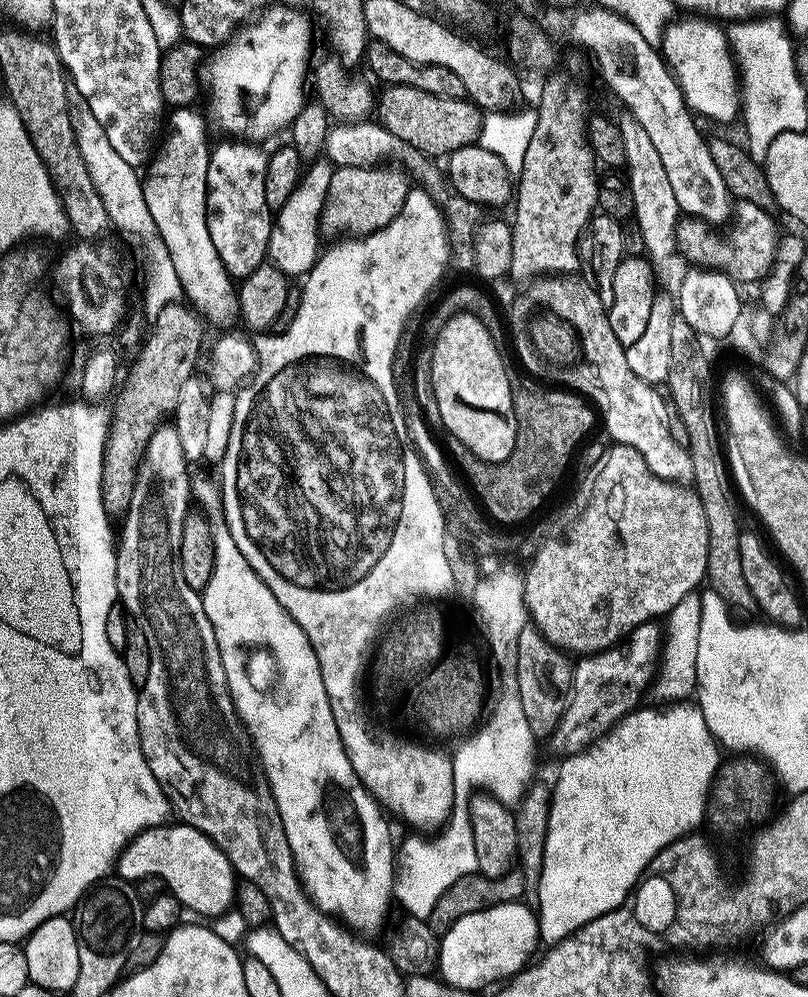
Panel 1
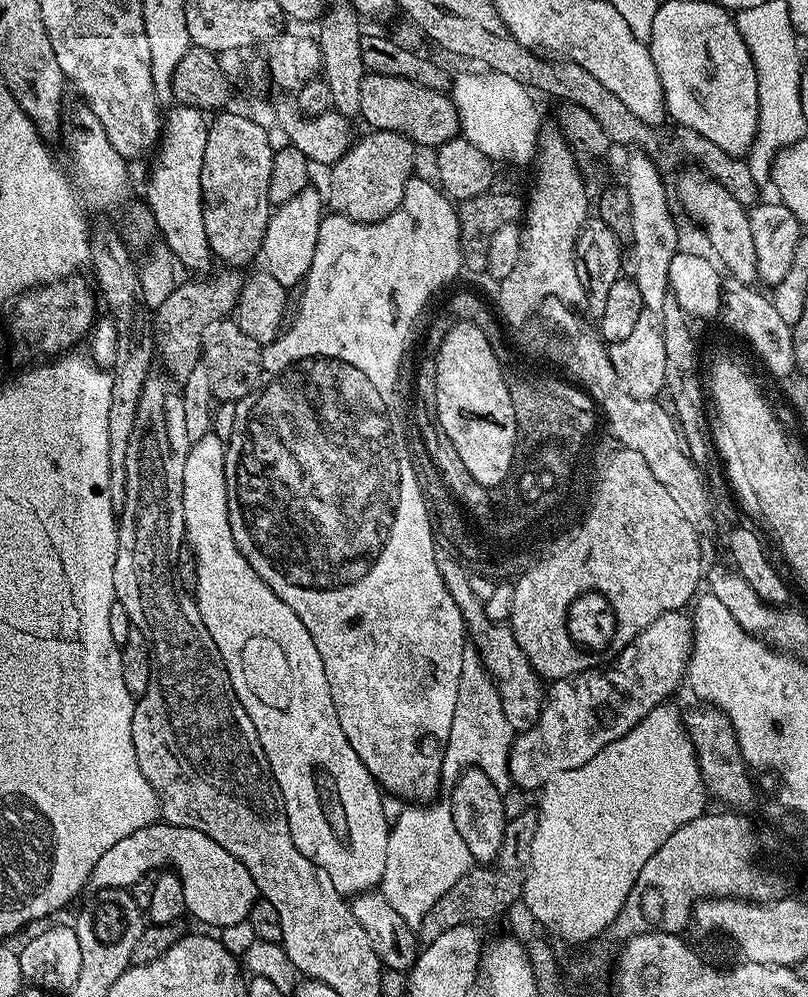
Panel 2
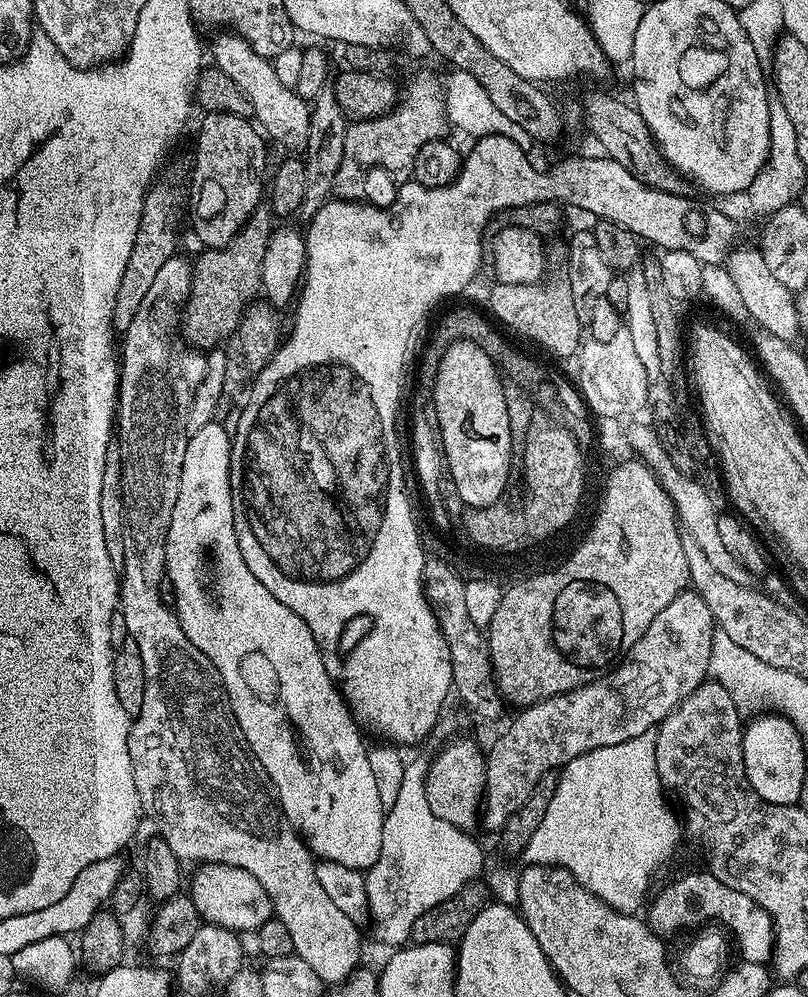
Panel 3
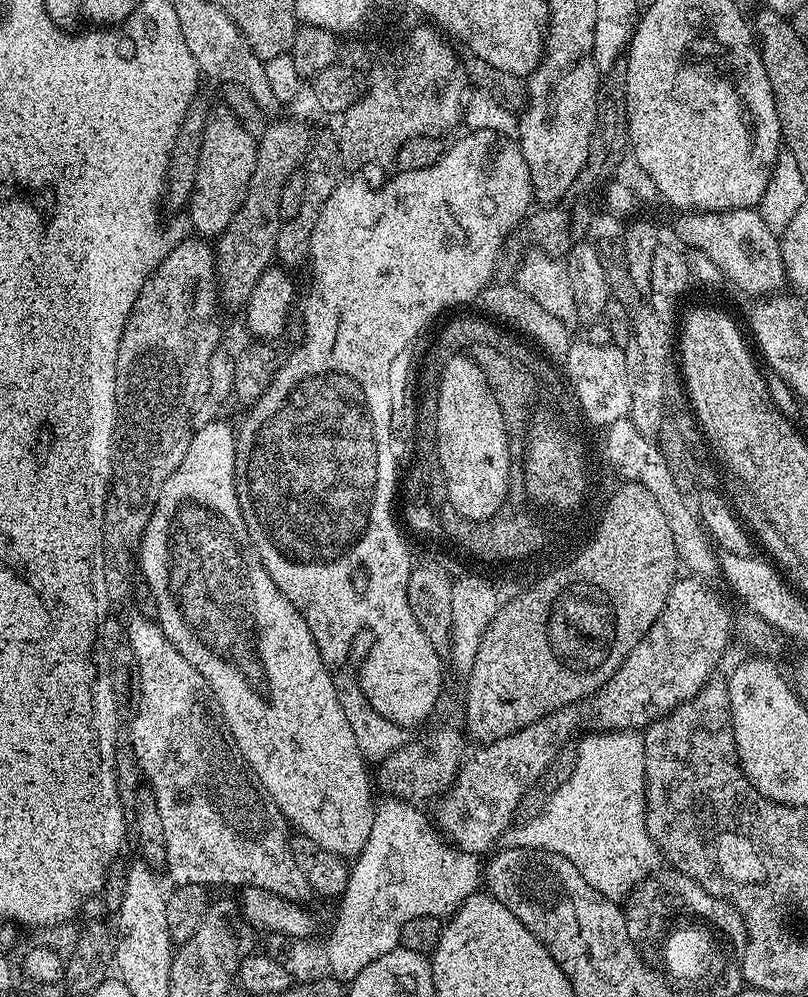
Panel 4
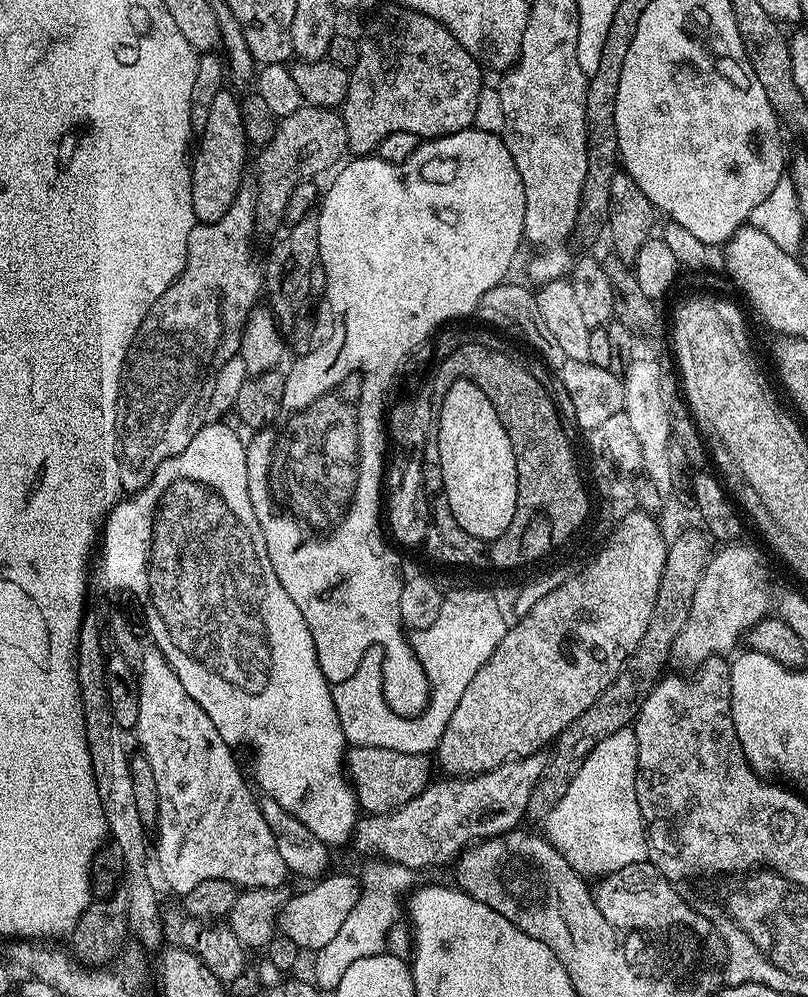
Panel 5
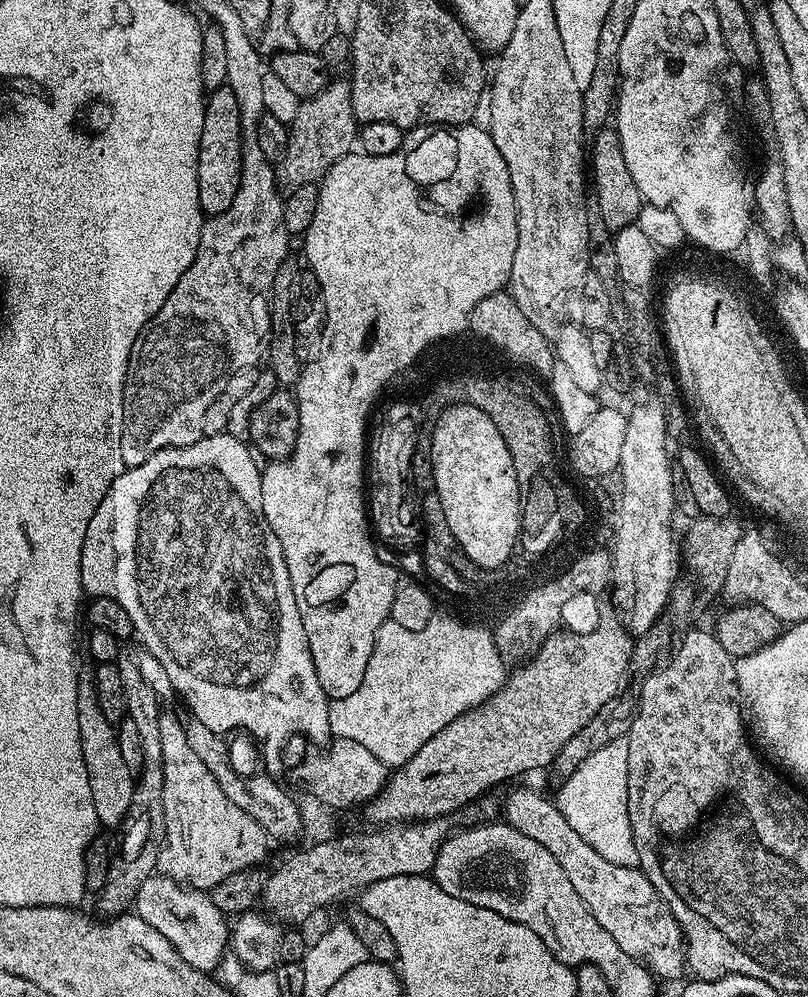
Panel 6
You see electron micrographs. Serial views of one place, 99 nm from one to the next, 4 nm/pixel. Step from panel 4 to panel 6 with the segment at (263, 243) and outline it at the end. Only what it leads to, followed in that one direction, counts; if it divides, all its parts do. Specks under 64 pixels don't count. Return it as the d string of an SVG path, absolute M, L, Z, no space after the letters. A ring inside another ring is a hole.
M329 79L321 92L301 99L298 114L288 129L286 154L275 161L276 183L281 193L298 190L298 186L319 182L344 156L353 151L358 140L358 121L352 112L352 86L347 79Z

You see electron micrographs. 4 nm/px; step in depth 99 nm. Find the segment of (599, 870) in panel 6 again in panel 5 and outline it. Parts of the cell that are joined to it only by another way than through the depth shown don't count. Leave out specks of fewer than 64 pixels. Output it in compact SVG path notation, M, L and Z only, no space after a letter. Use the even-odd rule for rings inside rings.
M647 860L631 863L601 877L593 887L593 896L603 917L617 930L665 927L672 921L686 918L684 897Z

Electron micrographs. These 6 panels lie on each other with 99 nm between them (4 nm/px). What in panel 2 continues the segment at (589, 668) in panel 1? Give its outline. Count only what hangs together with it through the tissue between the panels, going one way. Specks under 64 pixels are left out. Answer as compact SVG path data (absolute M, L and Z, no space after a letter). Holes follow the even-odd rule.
M684 610L667 612L654 618L654 622L650 622L650 626L646 626L642 634L638 634L638 638L634 638L632 644L626 645L619 656L607 666L591 668L589 672L576 673L571 679L555 681L551 685L550 695L545 699L544 708L536 724L523 729L513 739L507 765L510 780L520 788L543 789L544 784L550 778L554 778L554 774L574 770L590 762L590 758L594 758L598 750L634 730L634 726L638 726L638 722L642 722L642 718L646 718L650 710L665 703L671 697L668 695L685 679L688 657L692 655L694 620L686 613Z

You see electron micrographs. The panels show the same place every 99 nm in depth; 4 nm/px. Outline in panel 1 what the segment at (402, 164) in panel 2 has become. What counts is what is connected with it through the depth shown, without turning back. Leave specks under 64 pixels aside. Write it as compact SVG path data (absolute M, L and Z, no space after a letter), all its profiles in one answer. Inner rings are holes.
M395 167L336 168L320 214L319 235L324 238L359 238L374 234L382 230L382 226L394 222L406 202L410 183L403 171L395 172L392 168Z

